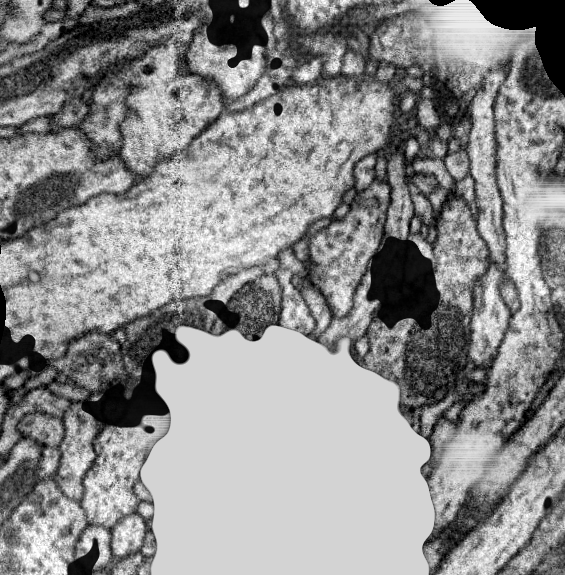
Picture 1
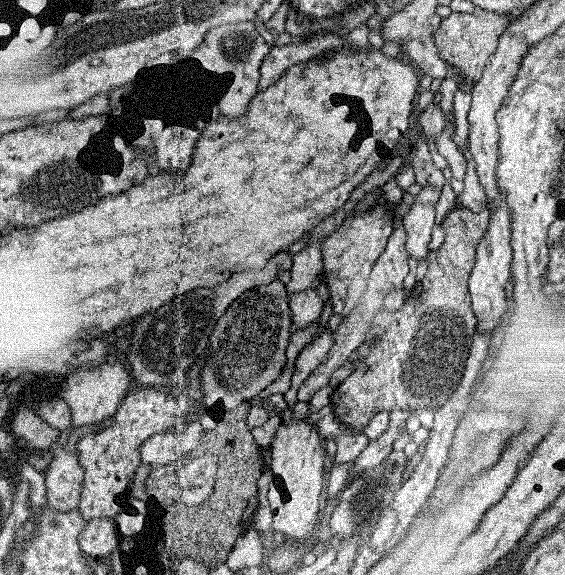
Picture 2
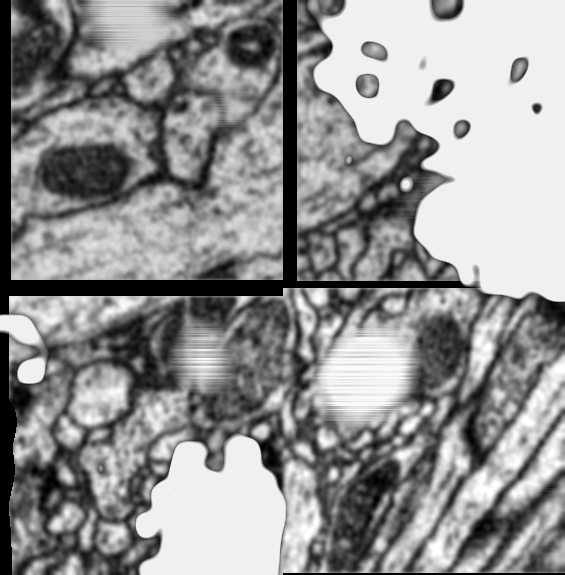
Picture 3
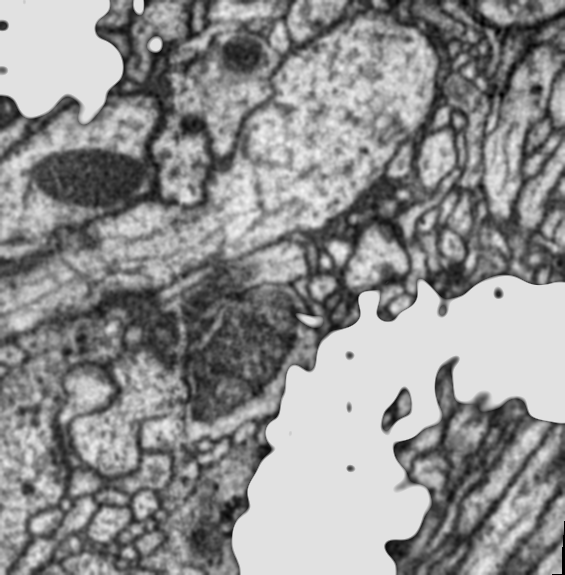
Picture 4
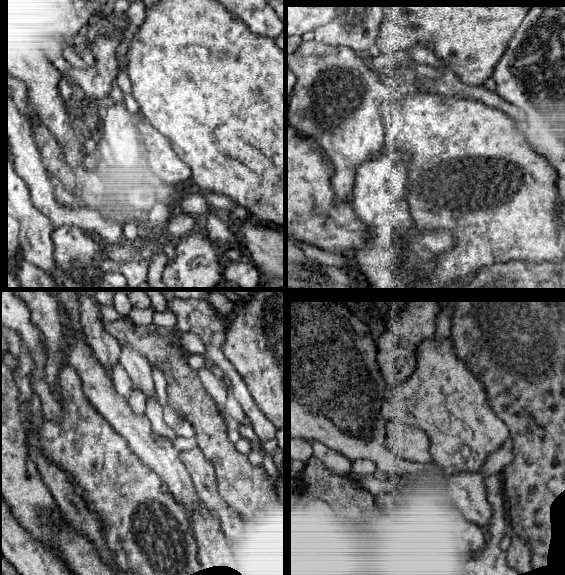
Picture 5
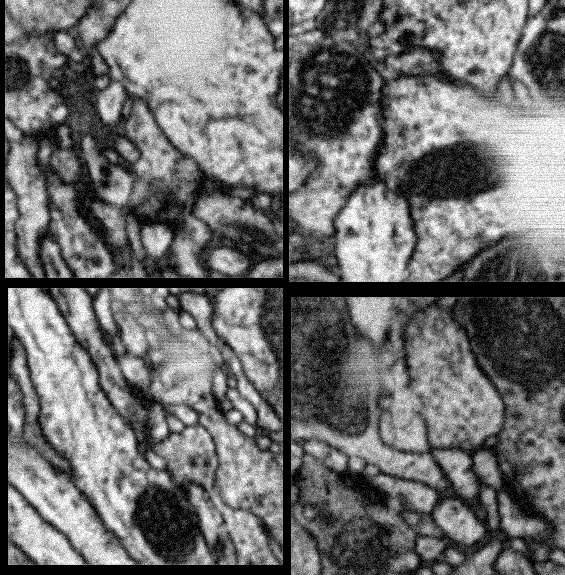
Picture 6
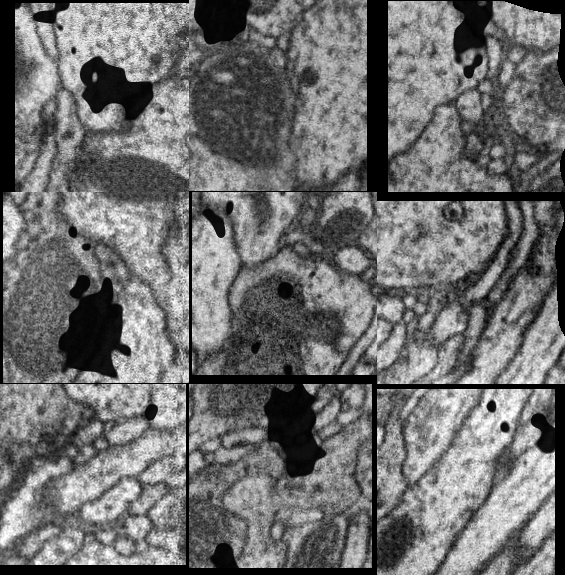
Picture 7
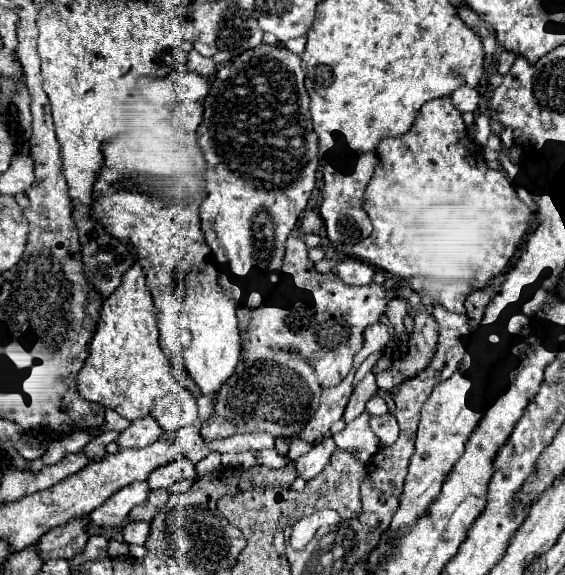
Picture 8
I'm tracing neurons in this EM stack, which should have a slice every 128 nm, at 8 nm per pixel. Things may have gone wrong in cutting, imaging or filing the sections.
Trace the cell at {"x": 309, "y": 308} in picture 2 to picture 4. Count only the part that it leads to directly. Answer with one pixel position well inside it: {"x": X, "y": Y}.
{"x": 323, "y": 284}

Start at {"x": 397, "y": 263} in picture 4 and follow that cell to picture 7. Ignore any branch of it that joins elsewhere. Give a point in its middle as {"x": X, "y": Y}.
{"x": 390, "y": 309}

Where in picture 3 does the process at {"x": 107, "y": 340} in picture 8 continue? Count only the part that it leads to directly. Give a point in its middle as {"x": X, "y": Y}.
{"x": 111, "y": 465}

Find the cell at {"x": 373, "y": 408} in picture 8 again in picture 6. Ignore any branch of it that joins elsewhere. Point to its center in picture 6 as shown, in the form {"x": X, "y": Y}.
{"x": 219, "y": 384}

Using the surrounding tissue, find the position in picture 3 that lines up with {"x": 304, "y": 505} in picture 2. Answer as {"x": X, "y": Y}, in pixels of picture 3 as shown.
{"x": 303, "y": 502}

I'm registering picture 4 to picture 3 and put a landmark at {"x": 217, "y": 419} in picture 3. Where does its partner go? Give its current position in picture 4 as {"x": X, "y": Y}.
{"x": 208, "y": 411}

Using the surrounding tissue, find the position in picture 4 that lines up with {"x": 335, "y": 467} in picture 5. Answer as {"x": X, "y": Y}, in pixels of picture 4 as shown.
{"x": 237, "y": 453}

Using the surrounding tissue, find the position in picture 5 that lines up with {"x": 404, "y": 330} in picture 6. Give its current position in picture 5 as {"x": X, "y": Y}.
{"x": 404, "y": 335}

